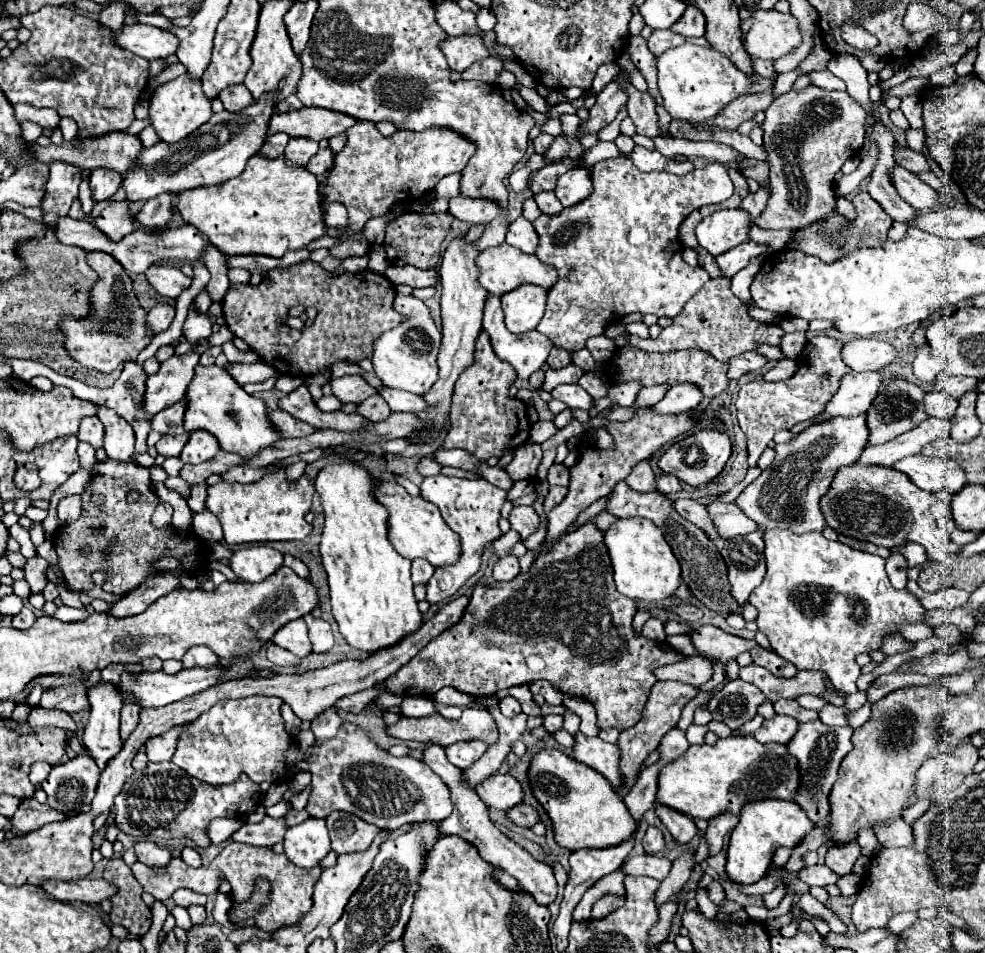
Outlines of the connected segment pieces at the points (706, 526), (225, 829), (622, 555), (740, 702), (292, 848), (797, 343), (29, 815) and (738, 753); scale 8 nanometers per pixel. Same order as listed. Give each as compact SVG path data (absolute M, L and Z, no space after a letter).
M680 499L674 502L673 505L675 510L681 516L684 516L686 520L690 520L690 522L696 524L698 528L702 528L702 530L708 534L710 540L718 540L718 536L716 536L714 530L712 530L712 522L710 522L710 518L708 518L706 506L694 502L693 499Z
M218 818L216 822L212 822L210 824L210 830L208 830L208 834L210 834L210 840L212 840L212 844L222 844L222 842L226 842L226 840L230 840L230 836L242 826L244 822L242 820L236 820L236 818Z
M618 518L604 530L604 544L614 568L614 582L620 594L640 602L662 602L674 596L680 584L680 566L672 548L648 518Z
M730 680L722 692L718 692L710 700L710 712L714 720L726 722L728 728L736 730L744 722L752 720L758 712L758 706L764 704L766 698L760 690L744 680Z
M308 818L302 824L288 828L284 836L284 852L288 860L300 868L316 866L330 852L326 822Z
M792 332L792 334L784 334L782 336L780 348L786 354L786 358L792 358L794 360L794 358L800 356L804 344L806 344L806 334L804 332Z
M22 798L20 808L16 810L16 814L10 818L10 824L14 826L14 832L30 832L30 830L38 830L42 824L50 824L50 822L58 822L64 820L66 814L52 810L46 804L40 804L34 798Z
M728 736L724 740L720 738L714 746L708 746L708 744L690 746L680 758L662 766L658 774L656 804L678 810L690 818L710 820L726 810L738 814L744 804L754 800L764 800L764 798L792 800L798 788L798 782L800 782L800 772L798 772L796 760L788 754L784 744L760 744L752 736Z

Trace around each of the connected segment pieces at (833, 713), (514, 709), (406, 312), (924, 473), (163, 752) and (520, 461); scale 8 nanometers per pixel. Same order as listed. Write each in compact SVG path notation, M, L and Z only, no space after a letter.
M828 702L828 706L818 712L818 720L826 726L846 726L846 708Z
M508 696L508 698L500 700L500 710L502 710L502 714L504 714L504 716L508 716L508 718L516 716L518 712L522 712L522 710L520 710L518 700L516 700L516 698L512 698L512 696Z
M398 294L394 298L396 312L404 316L404 322L400 326L380 334L374 342L374 354L372 354L372 366L374 374L382 380L384 386L406 390L412 394L426 394L432 384L438 378L438 366L436 366L436 354L440 350L440 330L436 328L430 310L426 304L414 296Z
M918 454L902 458L892 468L904 472L918 488L934 494L942 488L946 488L950 494L956 494L966 484L964 470L956 462L946 458L930 458Z
M176 726L160 736L154 736L150 738L144 748L146 748L146 756L150 762L162 762L162 760L170 760L174 750L176 750L176 742L178 742L178 736L180 736L180 730L182 726Z
M524 444L518 450L514 450L512 462L506 466L506 472L512 476L512 480L534 480L538 472L538 464L542 460L542 450L538 444Z

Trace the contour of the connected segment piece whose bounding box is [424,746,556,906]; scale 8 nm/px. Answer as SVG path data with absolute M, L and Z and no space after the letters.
M428 746L426 752L424 752L424 762L428 764L428 768L430 768L434 774L438 774L438 776L444 780L444 784L446 784L448 790L450 790L452 804L454 804L452 814L450 814L446 820L442 820L442 824L440 824L442 832L444 832L444 834L452 834L452 836L460 836L460 838L468 840L472 846L478 848L480 856L482 856L486 862L490 862L492 866L496 866L496 868L508 872L510 876L514 876L514 878L522 884L522 888L524 888L528 894L532 894L532 898L534 898L538 904L548 906L550 902L554 902L554 900L556 900L556 878L554 878L554 874L552 874L552 868L550 868L546 862L536 860L530 852L526 852L522 846L518 846L516 842L512 842L506 834L502 834L502 832L494 826L494 822L488 818L488 808L486 808L486 804L478 798L478 794L476 794L472 788L468 788L468 784L462 782L462 770L448 762L448 758L446 758L446 754L444 754L444 748L442 748L442 746Z

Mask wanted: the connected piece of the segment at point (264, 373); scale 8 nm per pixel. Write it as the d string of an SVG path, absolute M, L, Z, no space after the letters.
M258 361L253 364L233 363L226 370L240 386L242 384L262 382L276 373L272 366L270 367L270 365L263 361Z

